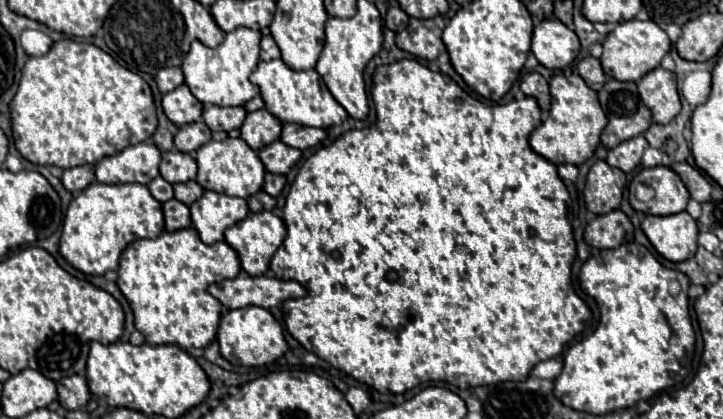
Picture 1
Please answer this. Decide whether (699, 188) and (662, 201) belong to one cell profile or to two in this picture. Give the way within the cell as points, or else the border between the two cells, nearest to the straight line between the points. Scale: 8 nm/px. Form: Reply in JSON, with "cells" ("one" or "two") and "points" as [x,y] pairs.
{"cells":"two","points":[[670,167],[681,177],[683,184],[685,184],[687,190],[689,191],[690,198]]}

